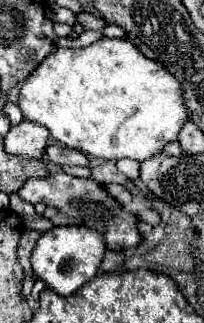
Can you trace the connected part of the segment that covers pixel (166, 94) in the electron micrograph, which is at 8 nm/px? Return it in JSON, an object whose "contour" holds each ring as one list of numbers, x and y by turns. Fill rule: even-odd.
{"contour":[[100,39,88,47,82,47,82,49,58,49,56,53,50,53,28,77,28,81,24,81,20,93,18,93,18,107,24,115,26,121,32,121,32,123,40,123,44,125,52,139,60,141,62,145,70,147,70,149,76,149,76,151,82,151,82,153,88,153,92,157,102,157,102,159,136,159,136,161,144,161,156,153,162,153,164,145,170,143,170,141,176,141,178,139,178,131,180,127,188,121,188,111,184,107,184,97,182,97,182,89,180,89,180,83,176,81,176,77,172,73,168,73,160,63,144,57,130,41,126,39]]}

